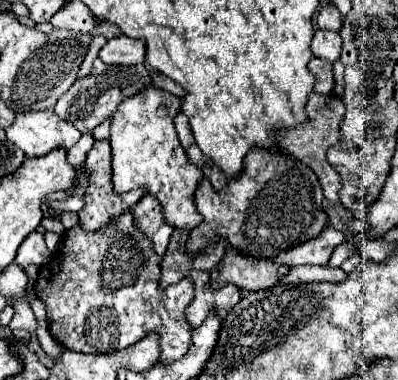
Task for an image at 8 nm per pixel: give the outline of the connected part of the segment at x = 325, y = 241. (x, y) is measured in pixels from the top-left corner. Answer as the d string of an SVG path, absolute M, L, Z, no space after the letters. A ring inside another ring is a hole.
M328 224L320 234L320 238L312 238L312 242L294 246L292 250L286 250L284 254L280 254L280 258L274 258L274 260L290 268L302 266L302 264L328 264L332 250L342 242L344 242L344 234L340 230L334 230Z

